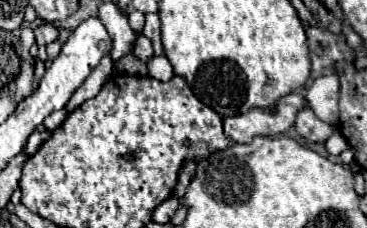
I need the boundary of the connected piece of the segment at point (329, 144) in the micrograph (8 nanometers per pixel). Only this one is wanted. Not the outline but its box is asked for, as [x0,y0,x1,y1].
[325,132,349,156]

